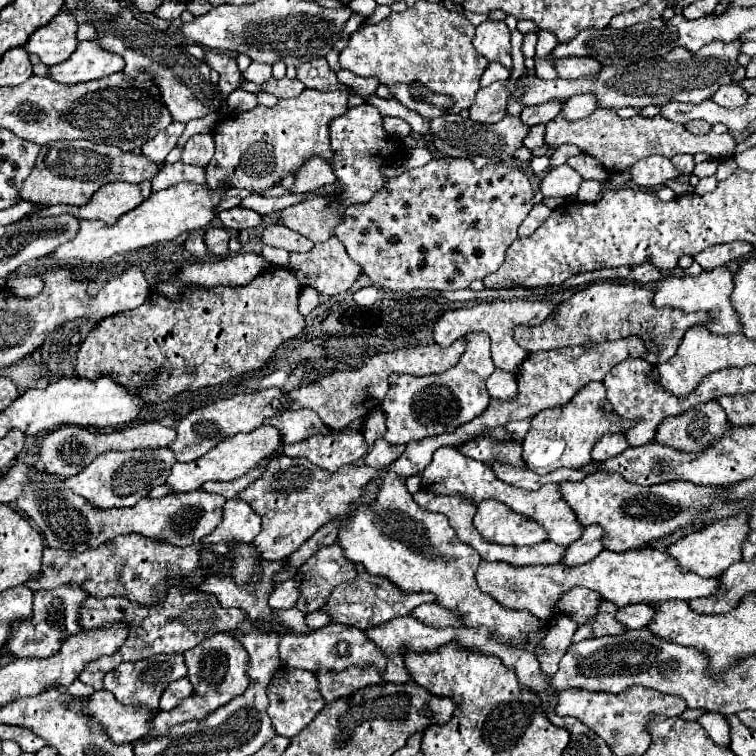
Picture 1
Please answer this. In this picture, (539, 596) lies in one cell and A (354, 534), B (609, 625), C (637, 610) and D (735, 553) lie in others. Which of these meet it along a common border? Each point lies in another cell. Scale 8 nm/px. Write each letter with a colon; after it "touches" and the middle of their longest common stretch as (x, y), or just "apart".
A: touches (502, 604)
B: touches (611, 602)
C: touches (635, 602)
D: touches (684, 570)

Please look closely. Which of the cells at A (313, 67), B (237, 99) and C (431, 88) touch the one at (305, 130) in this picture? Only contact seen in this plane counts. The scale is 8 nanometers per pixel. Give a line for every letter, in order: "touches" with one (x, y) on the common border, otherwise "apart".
A: touches (328, 91)
B: touches (244, 111)
C: apart

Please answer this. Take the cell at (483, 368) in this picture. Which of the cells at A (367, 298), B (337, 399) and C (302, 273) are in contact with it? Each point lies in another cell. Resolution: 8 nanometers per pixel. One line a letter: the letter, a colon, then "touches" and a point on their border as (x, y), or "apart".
A: apart
B: touches (423, 375)
C: apart

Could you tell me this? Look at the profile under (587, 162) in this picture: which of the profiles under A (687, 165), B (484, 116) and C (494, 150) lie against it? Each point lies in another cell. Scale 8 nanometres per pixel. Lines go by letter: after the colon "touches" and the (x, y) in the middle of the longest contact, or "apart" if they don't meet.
A: apart
B: apart
C: apart

